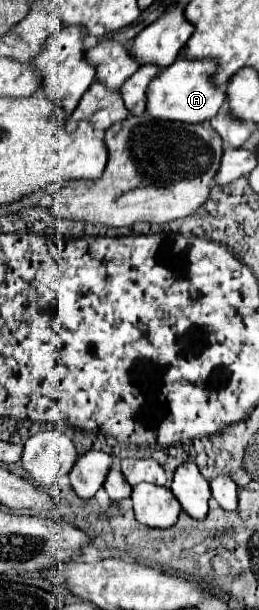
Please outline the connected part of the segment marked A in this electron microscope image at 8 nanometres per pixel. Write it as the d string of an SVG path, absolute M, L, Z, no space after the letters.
M177 59L167 69L161 69L159 75L151 81L147 87L147 109L155 119L163 121L181 121L181 123L203 123L217 115L221 105L225 103L225 93L215 87L209 77L215 73L217 63L215 61L189 61L189 59Z

